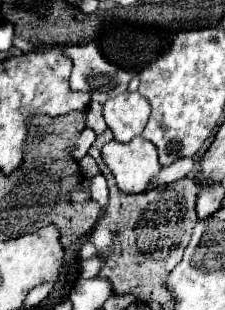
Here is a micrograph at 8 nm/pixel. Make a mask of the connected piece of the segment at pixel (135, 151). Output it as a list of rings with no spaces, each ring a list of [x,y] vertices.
[[[136,136],[128,144],[110,140],[102,148],[102,160],[110,168],[118,188],[126,194],[150,190],[152,178],[162,170],[156,146],[142,136]]]

